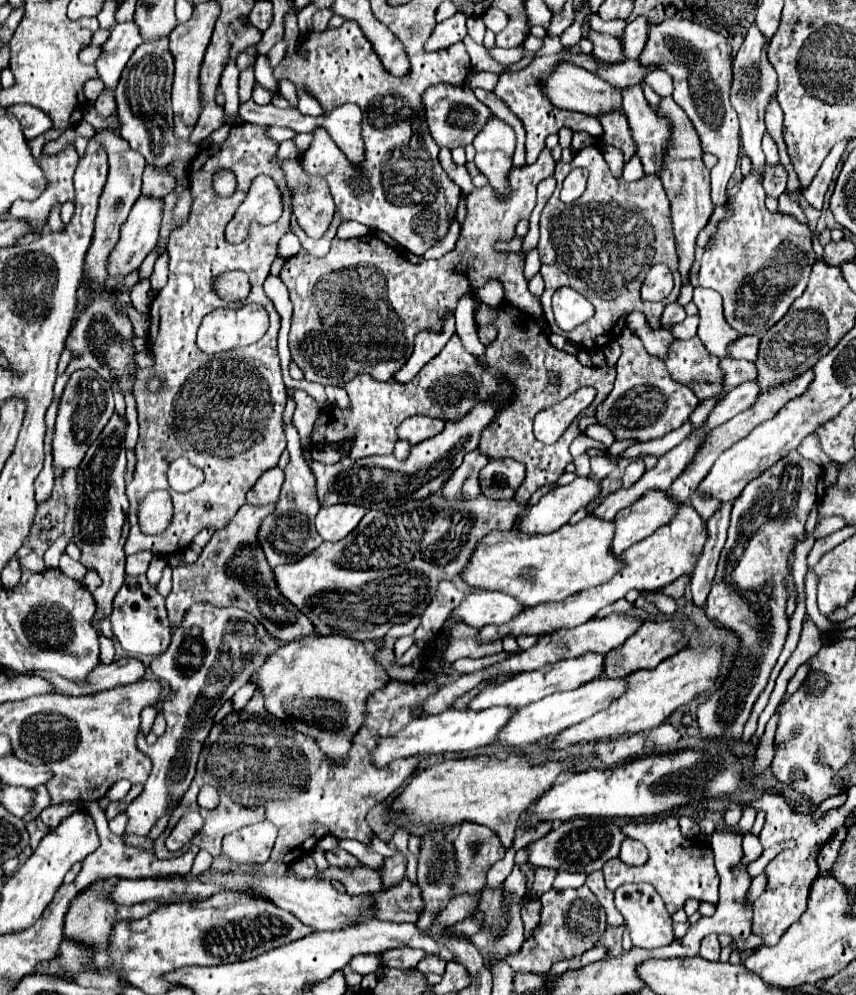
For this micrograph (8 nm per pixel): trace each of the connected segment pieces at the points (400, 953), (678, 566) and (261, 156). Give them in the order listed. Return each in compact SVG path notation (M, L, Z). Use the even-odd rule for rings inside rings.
M397 948L391 952L383 952L383 960L387 964L387 968L415 968L421 958L425 958L427 954L419 948Z
M683 502L683 504L679 504L679 508L669 524L659 528L653 536L645 538L643 542L633 544L627 552L623 552L619 556L625 564L609 582L599 584L591 590L577 592L575 596L569 596L567 600L561 600L559 604L539 604L535 608L527 608L519 616L515 616L513 620L509 620L505 624L487 624L479 630L479 634L475 638L479 642L495 642L495 640L503 640L505 636L513 636L513 638L523 636L523 634L543 636L543 634L557 632L561 628L575 628L575 624L583 624L583 620L591 620L601 608L625 598L625 594L629 590L639 590L639 592L641 590L659 590L665 584L669 584L671 580L677 580L679 576L693 572L705 540L707 540L707 530L701 522L701 516L695 512L695 508L689 502Z
M235 124L231 126L231 132L227 136L227 140L221 146L205 146L197 158L191 162L189 166L189 180L191 180L191 194L193 194L193 208L189 214L189 220L177 228L171 234L169 240L169 282L163 290L159 290L153 298L151 310L149 310L149 336L147 336L147 344L153 356L153 368L139 368L137 370L137 378L135 378L135 398L137 398L137 414L139 414L139 442L137 442L137 468L133 478L127 482L127 498L131 506L139 506L139 500L151 492L153 488L169 488L167 482L167 468L173 460L185 456L193 466L197 466L199 470L203 470L205 474L205 482L197 488L193 488L191 492L187 492L185 496L181 496L175 490L171 492L173 498L173 520L167 526L167 530L163 530L161 534L143 534L139 530L137 522L129 522L131 530L129 530L129 538L127 538L127 556L129 554L137 554L143 550L151 550L155 554L177 554L181 550L185 550L193 536L201 530L211 526L213 530L221 530L225 528L231 518L235 516L233 512L239 510L241 504L245 504L245 494L247 490L255 484L255 480L269 468L277 466L277 460L281 456L281 452L285 450L285 430L283 430L283 410L285 410L285 384L283 384L283 376L281 376L281 366L279 366L279 354L277 354L277 332L279 332L279 314L273 306L273 302L267 298L267 294L263 292L263 282L269 276L269 266L271 262L277 258L277 242L283 234L287 234L289 230L289 218L291 218L291 198L293 192L285 180L285 172L281 168L281 162L277 160L277 150L279 144L267 136L267 128L269 126L257 126L257 124ZM219 170L231 170L237 178L237 190L233 196L217 196L213 190L213 176ZM259 174L267 174L271 176L281 192L283 192L283 214L277 222L261 226L257 222L251 222L249 226L249 234L241 244L227 244L225 242L225 226L229 224L229 220L235 216L239 204L245 200L249 184L253 182L253 178L257 178ZM229 270L243 270L249 274L251 278L251 294L245 301L236 303L221 300L215 292L213 292L213 278L217 274L229 272ZM248 300L253 300L257 304L261 304L267 314L269 314L269 330L265 332L265 336L245 348L233 348L227 352L227 360L219 360L217 356L209 356L205 352L201 352L195 344L195 334L197 328L203 320L203 316L207 316L211 310L219 307L228 307L238 309ZM149 376L163 376L165 378L165 388L157 394L147 390L147 378ZM211 502L211 510L205 508L205 504Z

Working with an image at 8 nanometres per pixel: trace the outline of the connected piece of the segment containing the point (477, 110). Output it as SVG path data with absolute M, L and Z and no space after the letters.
M439 84L435 88L429 88L423 94L423 104L427 110L427 124L429 124L431 136L435 138L439 146L449 148L449 150L471 144L473 138L487 124L487 120L493 116L493 112L475 98L469 86L441 86Z

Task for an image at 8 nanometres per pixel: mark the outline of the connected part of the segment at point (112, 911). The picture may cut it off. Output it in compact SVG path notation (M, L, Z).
M111 878L111 880L103 880L99 884L93 884L87 892L81 892L73 902L71 908L65 916L65 936L71 936L83 944L87 944L93 952L95 952L95 964L99 968L107 968L107 936L111 932L111 924L115 920L123 920L123 918L143 918L149 912L153 912L155 908L159 908L161 904L139 904L135 908L115 908L115 904L111 904L111 900L95 900L95 896L91 896L91 892L97 892L101 886L107 888L107 884L115 884L115 880L119 878Z

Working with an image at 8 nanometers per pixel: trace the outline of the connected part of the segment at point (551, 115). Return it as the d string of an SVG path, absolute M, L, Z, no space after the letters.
M563 54L535 58L527 68L519 70L519 72L509 72L509 74L500 75L498 83L495 86L494 93L496 96L501 98L501 100L513 110L513 114L521 120L525 132L527 132L527 144L525 144L527 164L533 164L533 162L537 160L537 156L539 156L541 150L545 148L545 138L547 138L549 134L557 134L557 132L559 132L561 128L565 128L565 126L571 128L573 132L583 130L583 132L591 134L593 138L601 138L601 136L603 136L603 128L601 128L601 122L599 122L597 118L553 106L551 100L547 98L547 94L539 88L539 86L541 86L539 80L545 80L545 78L551 74L553 66L555 66L555 64L563 64L563 62L569 62Z

